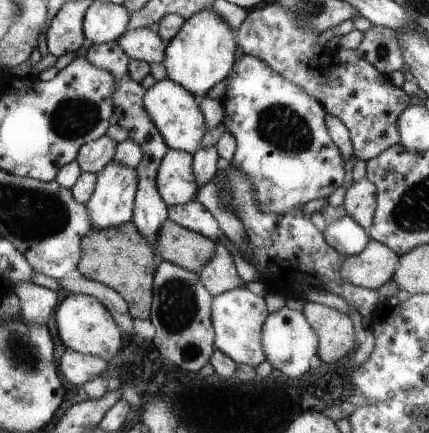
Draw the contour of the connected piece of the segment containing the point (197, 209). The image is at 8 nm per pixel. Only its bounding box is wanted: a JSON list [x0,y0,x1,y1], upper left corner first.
[168,199,226,240]

